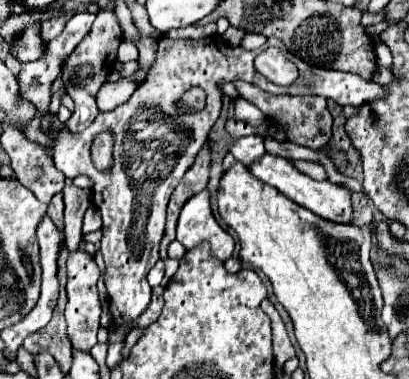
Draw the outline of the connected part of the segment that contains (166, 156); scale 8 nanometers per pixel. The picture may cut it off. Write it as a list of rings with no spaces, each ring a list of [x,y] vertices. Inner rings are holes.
[[[162,36],[158,40],[156,62],[152,64],[148,78],[142,82],[142,86],[138,86],[136,92],[122,106],[110,112],[100,112],[84,132],[68,130],[68,126],[62,124],[50,110],[42,114],[40,130],[52,142],[56,168],[68,178],[86,174],[94,182],[92,200],[100,210],[104,222],[100,252],[106,264],[104,284],[108,290],[108,308],[114,318],[114,324],[132,324],[140,314],[146,312],[150,304],[152,288],[146,282],[146,274],[158,262],[158,246],[164,236],[166,204],[174,188],[184,178],[186,170],[194,164],[194,158],[202,150],[210,128],[220,116],[220,82],[246,80],[272,94],[316,94],[336,100],[338,104],[354,106],[362,106],[370,102],[370,98],[374,100],[386,96],[384,86],[376,82],[364,82],[364,78],[356,74],[314,68],[292,54],[288,58],[298,66],[300,76],[290,86],[278,86],[256,72],[256,54],[260,54],[260,50],[248,52],[242,48],[234,48],[216,36],[198,40],[170,40]],[[192,86],[198,86],[206,92],[206,108],[200,112],[176,110],[174,102]],[[104,130],[112,130],[114,134],[114,166],[108,174],[100,174],[90,158],[92,136]]]

